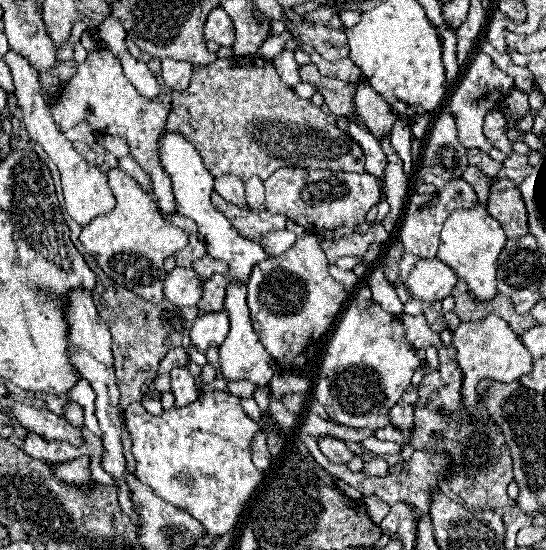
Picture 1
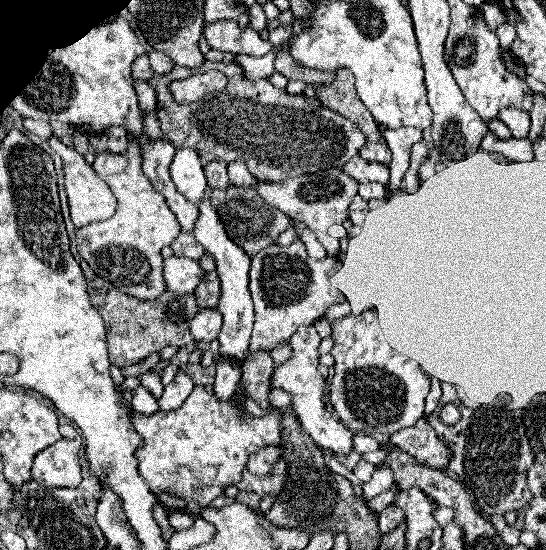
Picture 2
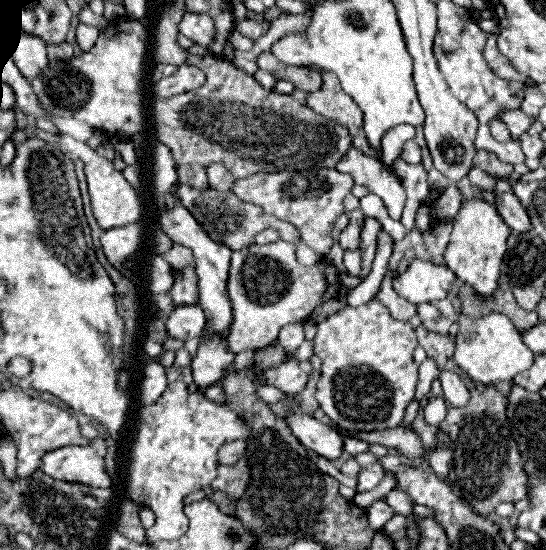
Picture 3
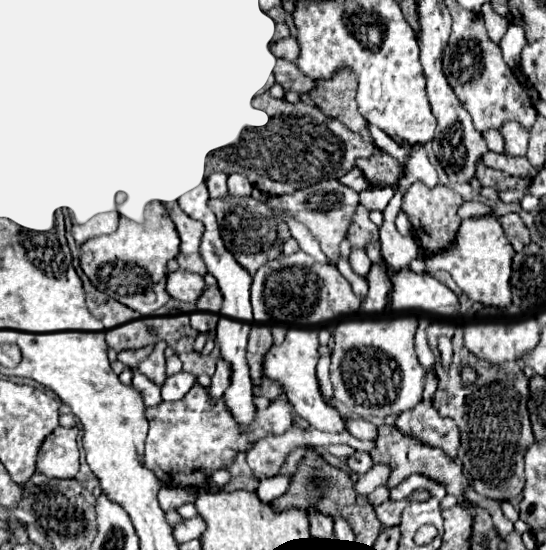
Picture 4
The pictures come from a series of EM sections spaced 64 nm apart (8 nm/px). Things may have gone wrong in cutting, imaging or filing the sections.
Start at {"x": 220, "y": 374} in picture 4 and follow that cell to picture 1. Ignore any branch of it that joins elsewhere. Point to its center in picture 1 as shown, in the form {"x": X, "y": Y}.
{"x": 243, "y": 359}

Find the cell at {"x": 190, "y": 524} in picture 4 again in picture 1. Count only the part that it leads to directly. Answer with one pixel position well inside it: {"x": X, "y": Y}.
{"x": 197, "y": 458}

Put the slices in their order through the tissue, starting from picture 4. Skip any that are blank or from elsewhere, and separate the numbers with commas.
4, 2, 3, 1

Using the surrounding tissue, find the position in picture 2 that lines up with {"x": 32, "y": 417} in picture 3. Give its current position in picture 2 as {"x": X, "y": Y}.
{"x": 17, "y": 415}

